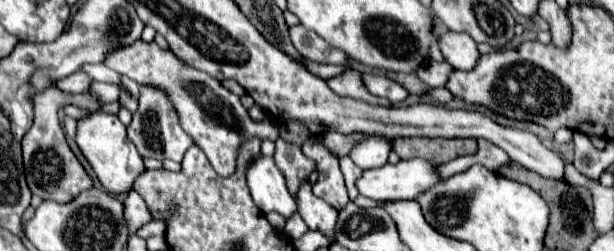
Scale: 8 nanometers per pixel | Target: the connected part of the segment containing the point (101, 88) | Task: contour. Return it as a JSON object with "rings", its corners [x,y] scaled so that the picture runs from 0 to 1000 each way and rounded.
{"rings":[[[151,327],[151,335],[148,335],[148,367],[161,375],[161,390],[164,390],[168,406],[187,406],[187,398],[194,398],[197,343],[191,343],[191,335],[168,335],[168,327]]]}

